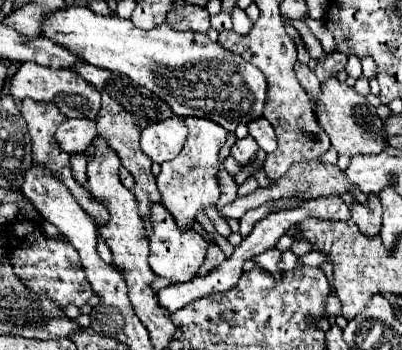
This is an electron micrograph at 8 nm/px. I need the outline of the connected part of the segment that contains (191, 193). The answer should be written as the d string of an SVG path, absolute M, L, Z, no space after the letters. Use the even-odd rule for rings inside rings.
M183 117L183 121L195 121L195 125L189 137L185 139L181 153L171 161L161 163L161 173L157 175L157 187L161 191L161 205L173 215L179 229L189 231L197 221L197 213L207 211L209 207L215 207L221 197L221 185L219 185L217 173L221 169L219 143L225 141L225 129L213 123L211 119L203 119L203 117ZM215 133L219 133L217 141L215 141Z

